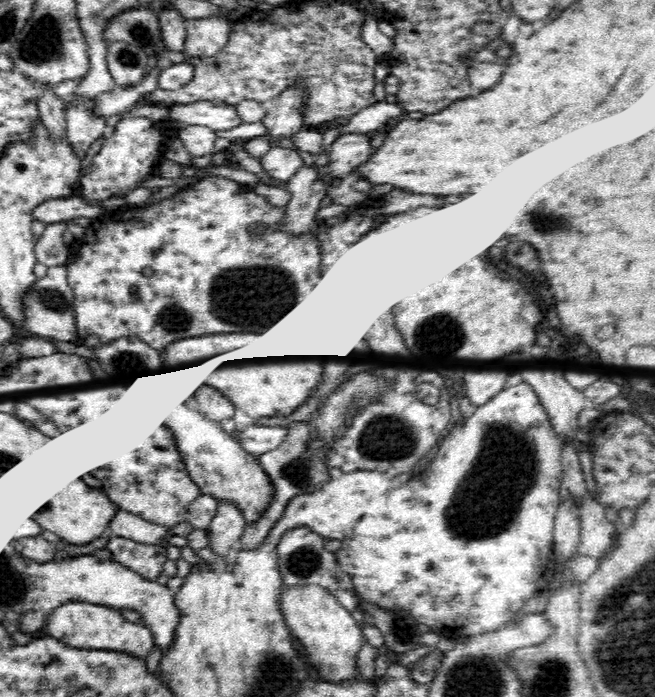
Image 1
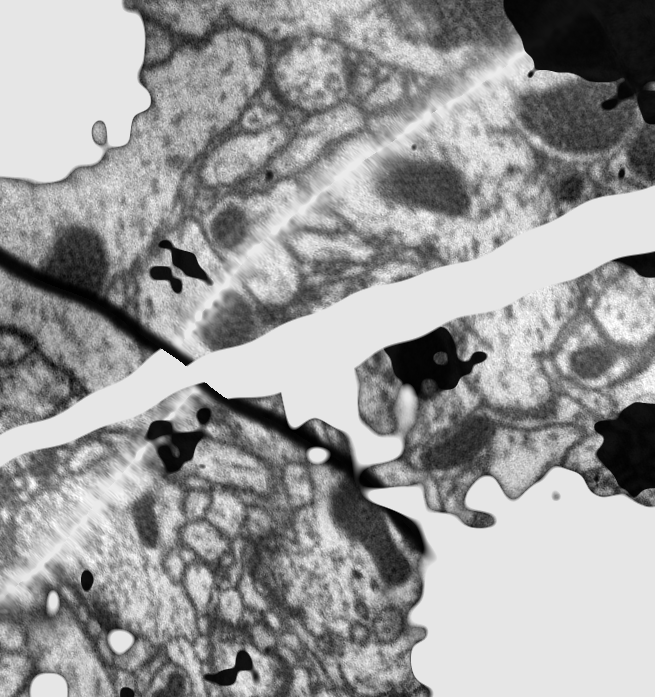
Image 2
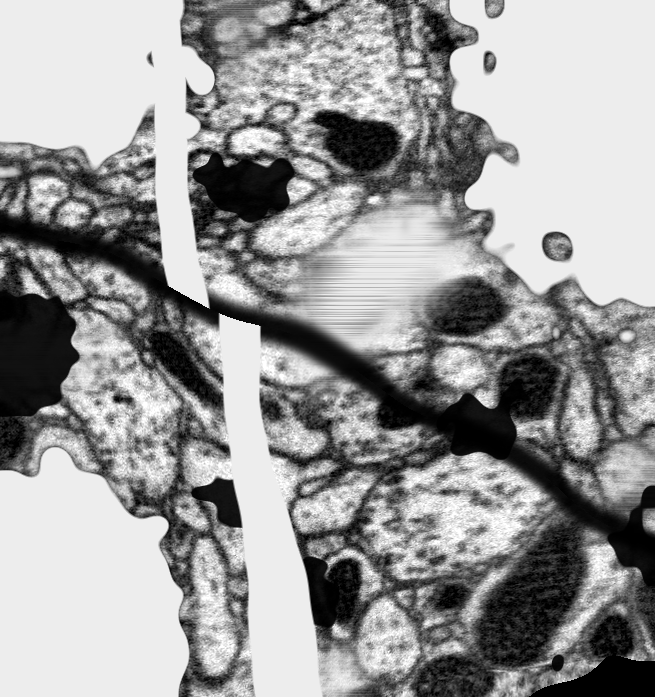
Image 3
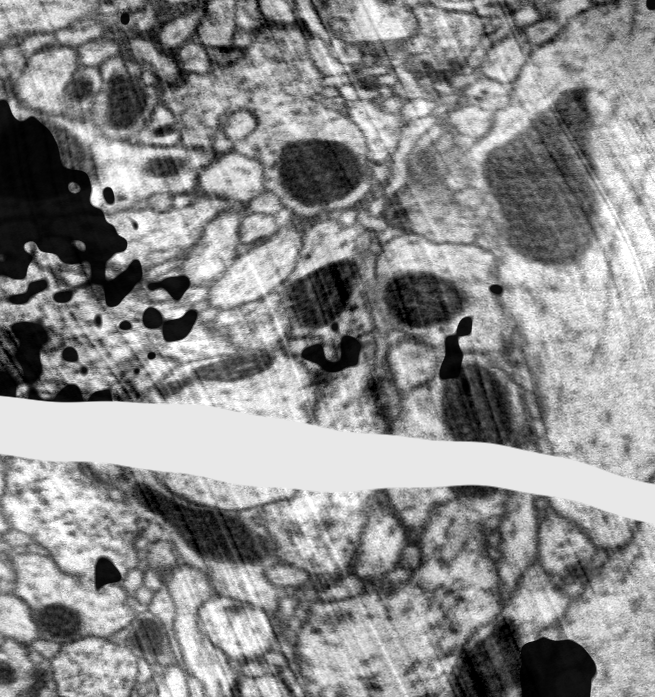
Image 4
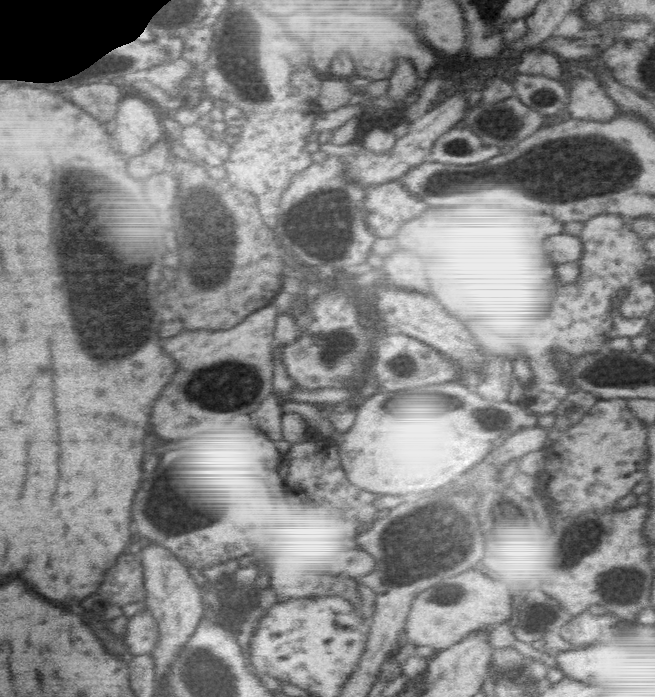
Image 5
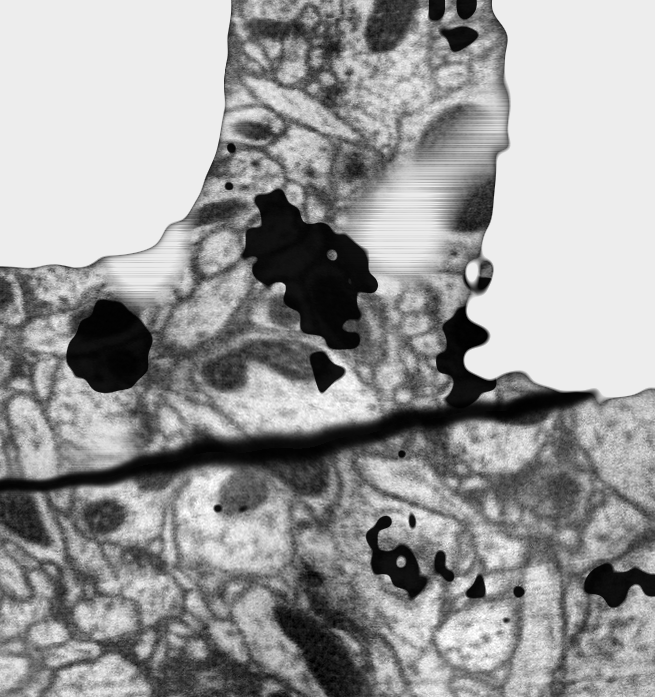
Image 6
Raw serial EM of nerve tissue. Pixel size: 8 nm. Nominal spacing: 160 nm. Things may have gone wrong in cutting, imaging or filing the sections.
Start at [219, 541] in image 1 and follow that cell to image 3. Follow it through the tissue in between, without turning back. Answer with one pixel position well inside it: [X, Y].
[218, 634]

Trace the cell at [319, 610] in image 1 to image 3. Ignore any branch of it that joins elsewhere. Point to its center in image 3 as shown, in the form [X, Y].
[384, 639]

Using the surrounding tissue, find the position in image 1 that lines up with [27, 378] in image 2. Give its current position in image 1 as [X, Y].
[453, 87]

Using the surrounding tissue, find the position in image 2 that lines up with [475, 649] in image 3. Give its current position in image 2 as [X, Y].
[627, 140]

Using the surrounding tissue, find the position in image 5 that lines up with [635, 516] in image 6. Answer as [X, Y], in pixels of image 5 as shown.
[81, 627]

